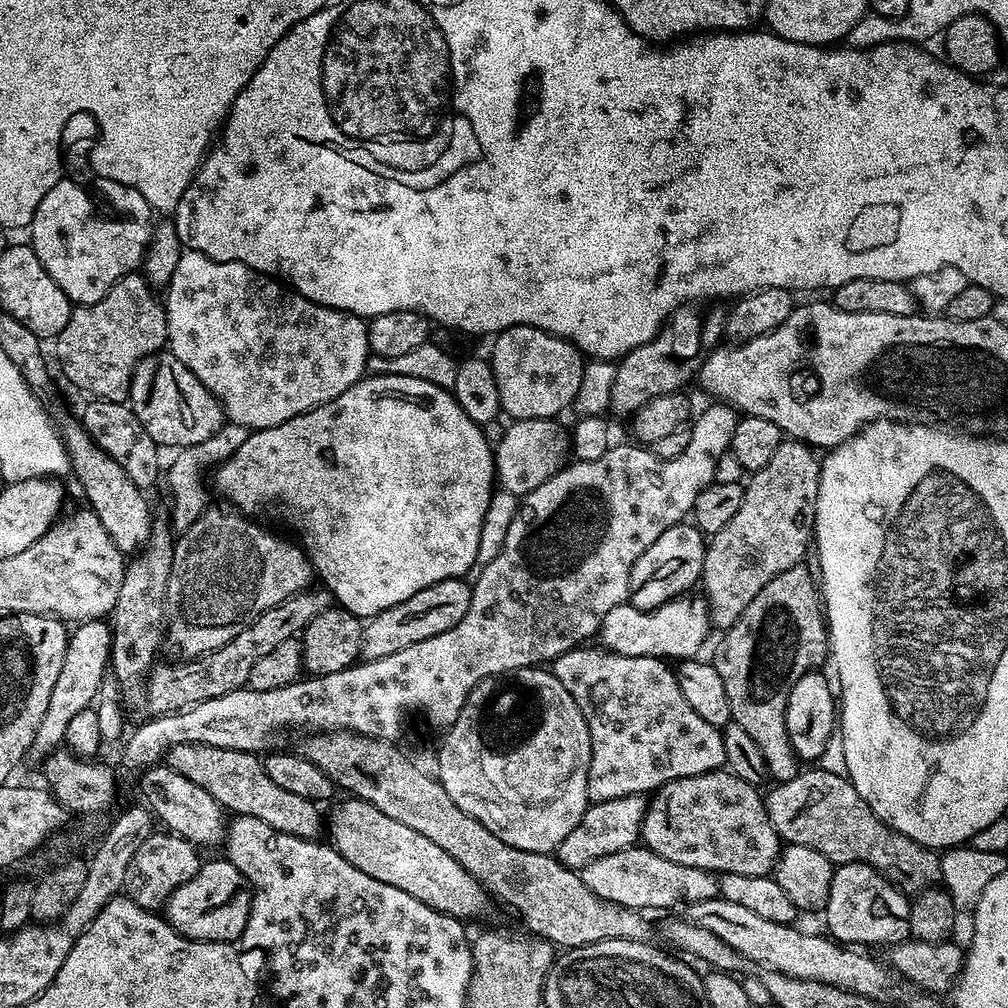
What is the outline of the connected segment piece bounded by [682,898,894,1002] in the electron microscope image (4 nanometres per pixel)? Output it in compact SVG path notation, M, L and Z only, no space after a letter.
M722 898L689 904L683 909L682 916L694 926L702 926L702 930L710 930L714 938L722 938L722 942L726 942L726 946L733 948L745 961L752 963L753 960L761 964L761 969L781 972L790 978L838 986L871 1000L888 1000L888 987L894 981L893 973L887 967L884 969L874 957L863 956L860 953L863 951L853 950L827 935L811 936L808 932L799 932L792 924L779 924L758 918L758 914Z

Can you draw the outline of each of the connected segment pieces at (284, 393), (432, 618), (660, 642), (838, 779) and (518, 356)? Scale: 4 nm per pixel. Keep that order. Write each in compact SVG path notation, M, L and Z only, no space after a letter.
M191 250L181 251L178 258L178 266L174 266L174 274L170 278L166 289L166 311L168 313L168 342L167 347L214 394L214 398L219 402L224 410L224 415L233 424L241 424L251 430L261 428L273 428L279 424L285 424L290 418L301 416L303 412L314 410L350 390L359 380L364 379L368 367L368 325L369 321L362 316L355 316L349 312L339 312L333 308L327 308L321 304L310 302L302 293L279 279L265 276L262 272L255 272L250 266L242 262L222 262L210 258L201 252Z
M467 579L443 580L429 588L418 590L406 602L398 602L398 606L390 606L371 617L364 624L360 654L364 660L386 658L386 654L398 654L398 650L406 650L406 646L414 646L414 642L426 642L426 638L434 638L434 634L442 634L453 628L470 610L472 584Z
M685 594L649 612L638 610L627 602L614 606L600 623L598 640L607 651L623 656L659 656L679 662L699 653L696 651L703 646L708 632L708 601L700 594Z
M808 766L805 770L797 771L794 778L779 781L772 793L767 793L764 801L764 809L768 811L770 822L774 830L779 834L784 844L797 844L798 846L810 846L818 850L833 865L842 864L869 864L875 872L881 872L895 888L905 894L919 894L928 888L935 888L941 883L940 859L941 853L934 848L927 848L910 838L906 834L898 834L876 817L866 806L866 802L858 790L854 790L852 781L847 775L839 771L831 772L828 768L816 768L820 766Z
M519 324L513 328L507 328L495 337L492 344L492 356L490 363L494 378L497 380L498 398L500 407L505 413L509 412L511 419L546 419L559 417L563 408L573 407L578 386L582 386L582 370L586 360L579 348L571 344L561 336L555 336L549 332L538 330L534 326Z

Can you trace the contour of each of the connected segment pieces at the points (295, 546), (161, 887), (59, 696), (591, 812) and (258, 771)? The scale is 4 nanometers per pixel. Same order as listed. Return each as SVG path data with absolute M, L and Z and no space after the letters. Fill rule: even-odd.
M208 506L192 526L175 537L173 543L173 564L164 596L166 648L176 655L173 657L183 661L218 650L230 642L230 638L249 628L263 612L305 591L314 580L312 563L299 543L292 541L291 544L267 532L260 522L253 522L231 507L223 507Z
M167 830L153 831L152 835L134 850L134 858L130 858L130 867L126 869L126 878L122 889L123 895L133 900L138 906L149 910L163 909L170 894L182 886L182 882L190 882L194 874L198 874L202 863L197 849L189 840L184 840Z
M86 620L77 623L75 627L71 629L68 637L68 645L66 646L66 658L62 658L62 670L58 670L58 682L50 694L50 704L46 710L46 714L42 714L40 729L36 732L36 736L32 740L31 751L33 753L37 752L40 758L47 757L64 744L66 726L70 724L71 719L73 719L79 711L93 707L94 701L97 699L100 689L106 680L104 671L106 674L110 668L109 656L111 654L111 644L112 629L110 629L104 620Z
M638 794L608 799L606 802L596 804L591 803L578 824L559 844L556 851L558 861L568 868L579 870L596 858L633 847L639 841L647 801L645 795Z
M179 744L170 749L166 757L166 763L182 778L190 778L194 786L202 786L210 798L214 798L220 803L225 813L238 816L249 816L259 818L261 822L266 822L266 826L274 826L282 834L297 836L303 840L316 840L319 832L322 832L322 816L317 801L307 800L298 794L290 794L290 790L282 790L271 780L270 774L266 774L263 759L257 753L243 752L242 750L222 750L218 746L206 746L205 744Z

